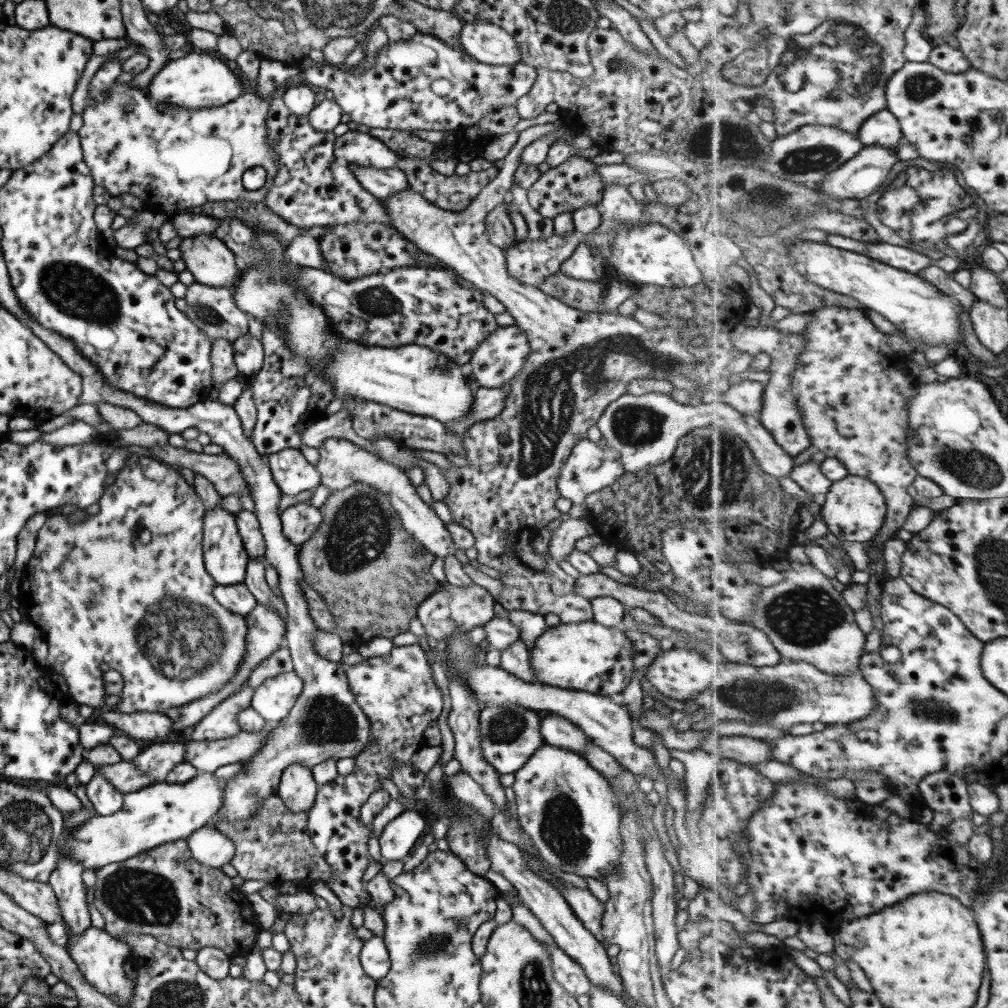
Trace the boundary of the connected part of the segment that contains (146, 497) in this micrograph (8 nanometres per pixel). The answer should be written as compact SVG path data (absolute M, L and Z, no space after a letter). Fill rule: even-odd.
M132 453L126 460L124 470L116 476L114 484L110 484L102 498L98 500L98 512L88 515L88 520L80 524L70 524L67 516L50 515L44 522L44 526L38 532L35 549L29 562L19 573L21 577L20 594L14 602L26 610L28 622L39 628L42 637L48 646L48 668L52 672L58 672L65 678L69 694L75 700L76 705L87 704L95 710L104 706L104 692L100 664L106 664L108 668L117 670L122 675L124 687L121 691L121 701L115 710L130 714L131 712L166 712L168 708L179 708L189 702L200 700L203 696L213 694L220 690L227 682L230 682L242 666L247 647L247 620L240 614L228 612L220 605L212 592L217 582L208 574L203 561L203 534L205 507L195 488L192 488L182 475L179 475L170 465L160 463L158 459L148 458Z

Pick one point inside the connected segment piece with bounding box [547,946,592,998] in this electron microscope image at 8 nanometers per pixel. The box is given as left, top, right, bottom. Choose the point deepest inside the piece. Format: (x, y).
(567, 972)

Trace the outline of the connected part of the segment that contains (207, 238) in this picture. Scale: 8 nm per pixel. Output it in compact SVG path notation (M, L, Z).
M210 233L182 237L178 250L196 283L229 288L233 292L242 266L236 263L235 254L222 239Z

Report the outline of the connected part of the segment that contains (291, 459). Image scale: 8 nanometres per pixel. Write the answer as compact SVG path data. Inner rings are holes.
M285 448L266 458L282 495L296 496L300 492L315 490L321 484L318 470L306 461L300 449Z

